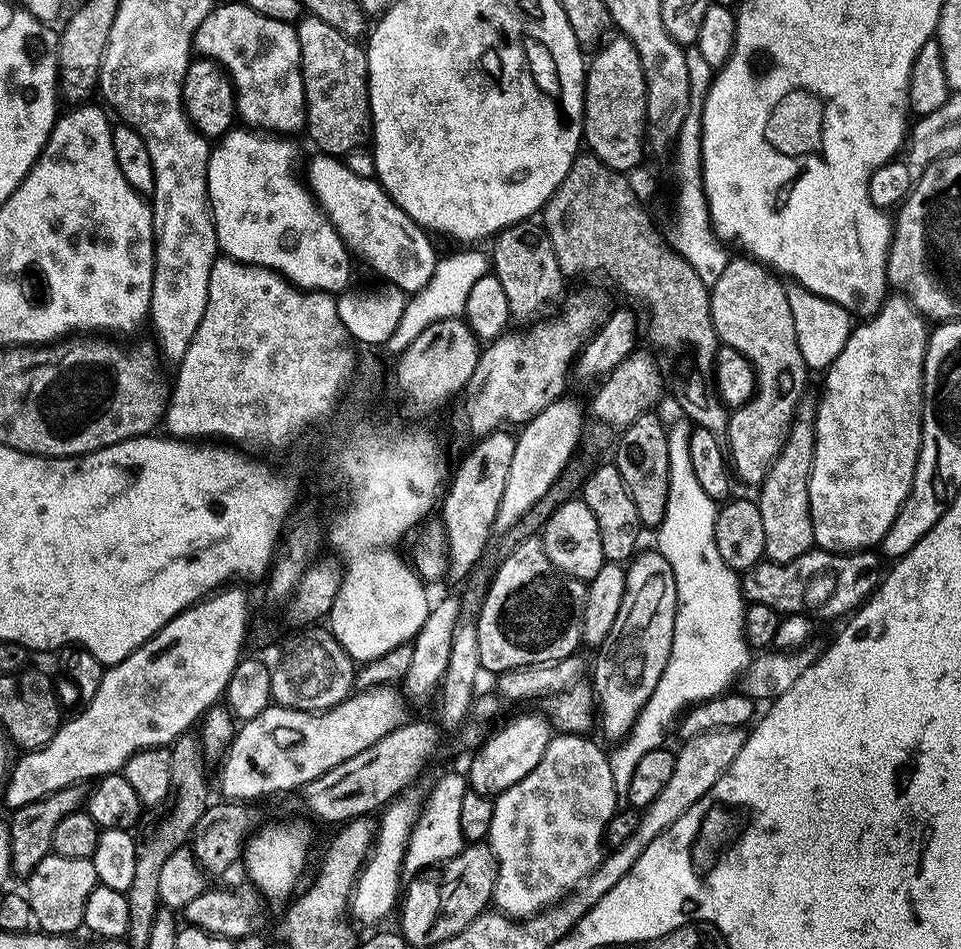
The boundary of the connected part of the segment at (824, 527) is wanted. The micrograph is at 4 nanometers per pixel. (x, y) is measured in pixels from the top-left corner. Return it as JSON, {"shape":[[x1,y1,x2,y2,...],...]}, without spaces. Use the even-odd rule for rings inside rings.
{"shape":[[892,294,876,315,857,323,837,360,826,369,824,397,816,409,816,445,810,470,810,514,815,547,855,552,879,545,912,489,922,442,924,359,930,324,904,296]]}

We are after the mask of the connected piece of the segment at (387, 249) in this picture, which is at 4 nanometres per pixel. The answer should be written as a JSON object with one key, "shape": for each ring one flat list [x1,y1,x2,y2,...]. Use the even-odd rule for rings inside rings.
{"shape":[[316,154,308,164,306,183,309,192,315,196,320,209,328,215,329,222,336,227,336,233,344,239,344,244,353,257,361,256,381,276,381,281,398,286,405,294,421,292,436,269,438,251,436,252,435,246,432,245,433,237,420,225,415,224,410,214,402,210,402,206,398,206,389,198,379,180,371,175,359,176,344,163,343,159,334,156]]}

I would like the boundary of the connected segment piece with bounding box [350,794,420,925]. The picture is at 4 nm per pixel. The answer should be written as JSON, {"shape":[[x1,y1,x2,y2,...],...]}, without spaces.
{"shape":[[401,795,379,813,372,851,368,853,368,859,364,861,360,877,352,886,350,916,357,925,358,923,376,924,379,920,386,919,391,912,393,915,401,899,402,880,400,884,400,878,402,879,404,855,407,852,408,839,411,837,420,812,419,801,416,802,414,797,408,795]]}

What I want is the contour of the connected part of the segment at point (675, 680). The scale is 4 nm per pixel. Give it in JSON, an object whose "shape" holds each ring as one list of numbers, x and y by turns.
{"shape":[[680,418,676,425,668,428,668,497,666,498,666,514,662,518,660,527,655,529,655,547,660,555,670,562,670,570,674,570,676,583,676,621,674,622,674,642,670,646,670,658,666,662,666,670,662,670,662,678,658,678,658,686,654,686,654,694,646,698,646,706,632,723,632,729,627,736,615,745,616,749,608,752,610,775,614,778,617,801,628,799,630,777,638,766,638,758,650,754,650,750,661,747,665,743,664,731,671,722,672,716,677,717,689,706,697,705,701,701,711,700,712,697,722,696,739,681,750,663,750,645,748,637,744,635,743,615,737,614,736,608,743,609,746,601,742,595,742,580,737,573,722,562,722,554,718,554,718,546,714,542,714,522,718,511,717,501,709,498,706,490,694,478,694,468,690,466,690,452,688,439,692,433,689,421]]}

